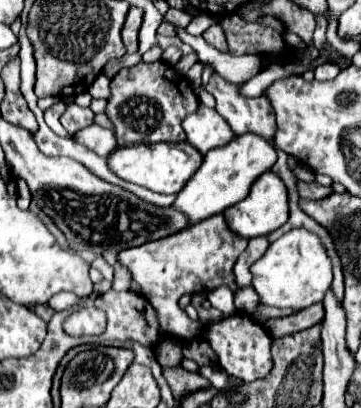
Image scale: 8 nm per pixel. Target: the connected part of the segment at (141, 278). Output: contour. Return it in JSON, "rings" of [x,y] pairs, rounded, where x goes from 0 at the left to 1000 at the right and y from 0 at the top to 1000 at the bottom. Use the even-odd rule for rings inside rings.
{"rings":[[[598,525],[593,534],[571,534],[482,578],[427,588],[410,598],[393,598],[382,608],[355,608],[327,623],[327,637],[360,657],[371,686],[393,706],[393,721],[421,740],[421,750],[438,760],[443,799],[454,814],[465,814],[476,828],[499,838],[537,833],[554,819],[554,794],[526,784],[493,750],[493,735],[515,721],[576,721],[582,711],[626,696],[648,716],[648,745],[665,765],[698,770],[715,755],[715,721],[698,706],[654,706],[643,652],[659,637],[659,627],[681,613],[687,588],[648,574],[620,525]]]}

